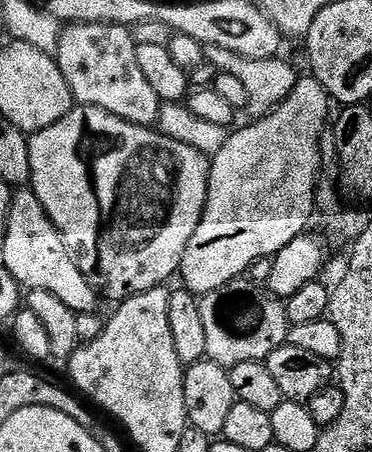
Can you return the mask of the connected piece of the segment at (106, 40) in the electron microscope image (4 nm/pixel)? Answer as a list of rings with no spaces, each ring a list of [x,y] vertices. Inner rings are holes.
[[[73,23],[64,26],[59,34],[55,60],[70,87],[72,100],[80,106],[105,109],[105,113],[113,113],[138,127],[158,124],[161,100],[153,85],[145,81],[141,65],[137,65],[136,46],[136,36],[125,27],[112,27],[106,23]]]

